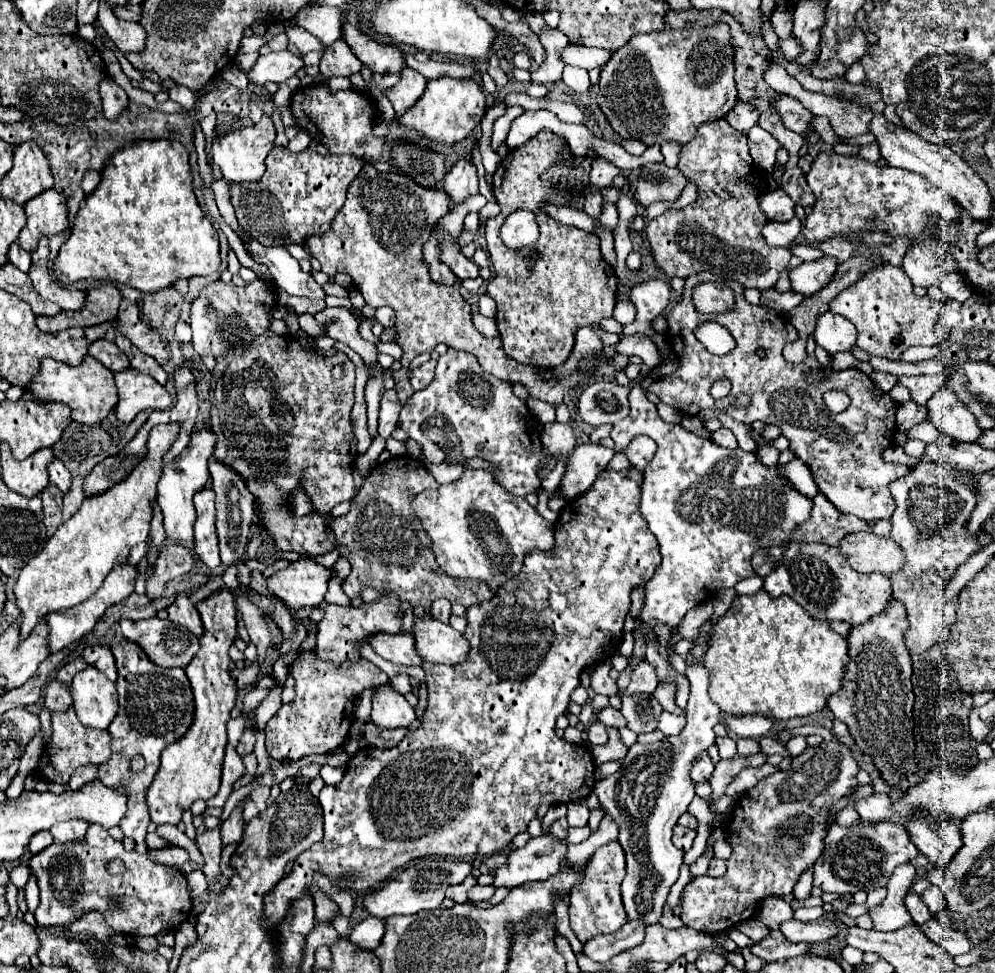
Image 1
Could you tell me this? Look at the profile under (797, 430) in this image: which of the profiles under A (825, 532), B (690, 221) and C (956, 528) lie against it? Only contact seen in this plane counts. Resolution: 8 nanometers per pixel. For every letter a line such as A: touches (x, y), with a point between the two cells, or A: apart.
A: touches (843, 511)
B: touches (718, 277)
C: touches (891, 493)

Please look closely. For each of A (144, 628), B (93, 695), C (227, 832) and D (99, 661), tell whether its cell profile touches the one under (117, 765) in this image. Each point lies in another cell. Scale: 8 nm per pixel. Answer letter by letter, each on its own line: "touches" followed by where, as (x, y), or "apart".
A: touches (149, 657)
B: touches (117, 705)
C: apart
D: touches (115, 662)

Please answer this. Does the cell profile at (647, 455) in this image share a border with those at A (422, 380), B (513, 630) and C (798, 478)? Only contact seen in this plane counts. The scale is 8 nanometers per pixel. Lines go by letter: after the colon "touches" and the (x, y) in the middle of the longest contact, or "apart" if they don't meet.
A: apart
B: touches (636, 468)
C: apart

